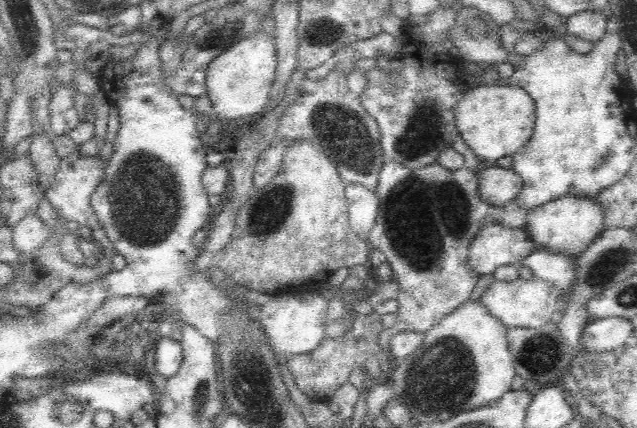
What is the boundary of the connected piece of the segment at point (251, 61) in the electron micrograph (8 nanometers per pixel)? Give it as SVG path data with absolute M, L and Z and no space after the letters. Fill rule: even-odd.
M262 30L252 37L246 37L246 39L234 43L230 49L226 49L218 57L215 57L205 71L205 88L212 102L212 111L216 113L214 119L230 121L230 119L240 119L244 115L260 113L260 109L263 109L268 101L269 89L275 78L276 66L277 55L273 37Z

